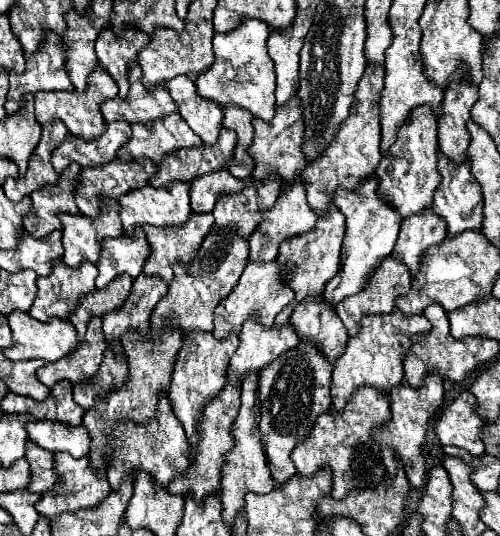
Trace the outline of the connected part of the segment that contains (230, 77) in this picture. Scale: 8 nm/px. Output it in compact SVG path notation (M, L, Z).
M249 18L239 28L227 34L215 34L213 52L215 66L197 78L197 94L221 106L239 106L249 110L255 118L271 122L275 116L275 70L267 54L269 26L261 20Z

